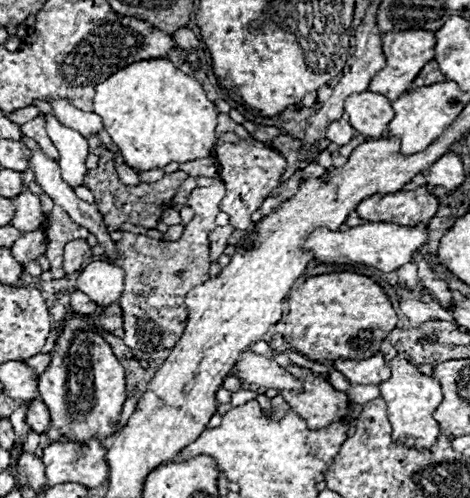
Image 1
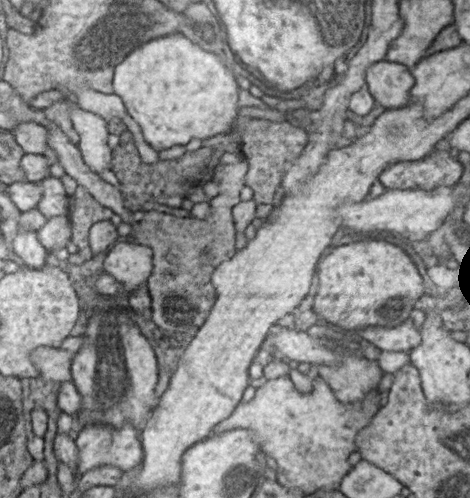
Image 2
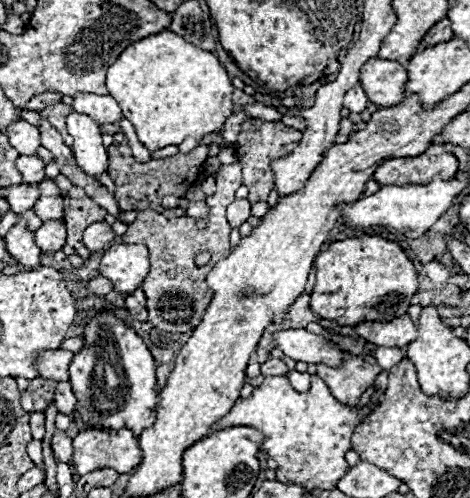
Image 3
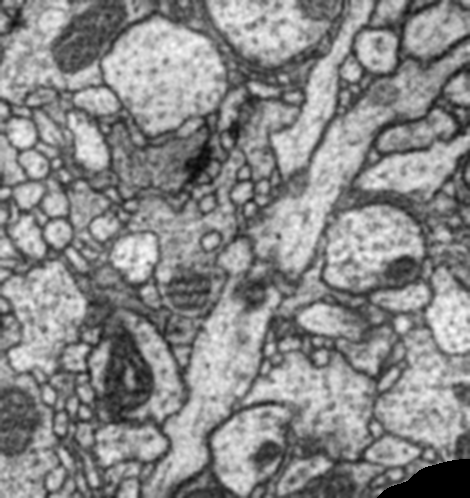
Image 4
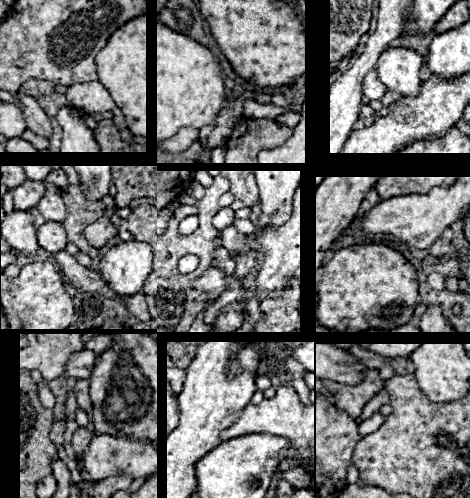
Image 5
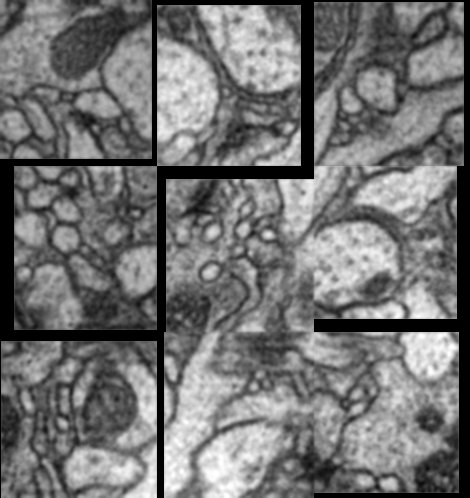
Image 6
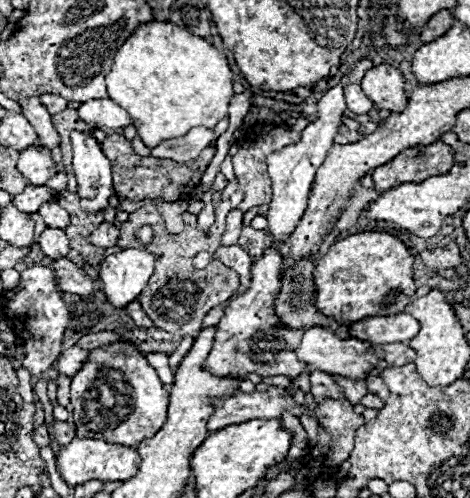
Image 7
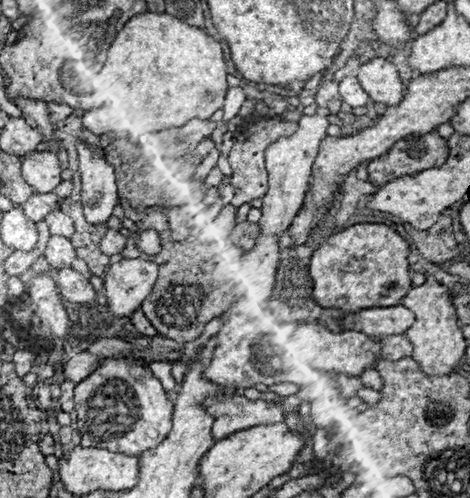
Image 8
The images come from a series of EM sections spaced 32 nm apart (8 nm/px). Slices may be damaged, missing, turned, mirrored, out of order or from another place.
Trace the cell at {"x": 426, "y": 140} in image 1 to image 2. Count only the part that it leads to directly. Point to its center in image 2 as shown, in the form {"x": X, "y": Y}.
{"x": 442, "y": 79}

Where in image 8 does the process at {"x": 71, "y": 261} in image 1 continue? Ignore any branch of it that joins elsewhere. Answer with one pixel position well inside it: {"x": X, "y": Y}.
{"x": 112, "y": 243}

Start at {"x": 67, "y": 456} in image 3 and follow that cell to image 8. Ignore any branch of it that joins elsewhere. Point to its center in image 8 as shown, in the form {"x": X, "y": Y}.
{"x": 68, "y": 437}

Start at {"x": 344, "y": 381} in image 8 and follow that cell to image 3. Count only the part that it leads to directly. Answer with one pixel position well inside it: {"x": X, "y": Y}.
{"x": 358, "y": 373}

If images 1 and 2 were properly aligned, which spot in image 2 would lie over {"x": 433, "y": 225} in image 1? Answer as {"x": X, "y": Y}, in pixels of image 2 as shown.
{"x": 456, "y": 190}

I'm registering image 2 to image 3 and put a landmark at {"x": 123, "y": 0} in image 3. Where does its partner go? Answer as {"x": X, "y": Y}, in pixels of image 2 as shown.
{"x": 131, "y": 0}

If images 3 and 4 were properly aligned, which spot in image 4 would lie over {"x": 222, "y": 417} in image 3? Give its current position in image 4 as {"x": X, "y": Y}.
{"x": 243, "y": 397}

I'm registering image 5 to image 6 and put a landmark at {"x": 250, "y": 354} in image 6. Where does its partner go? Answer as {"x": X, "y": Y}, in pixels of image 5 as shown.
{"x": 253, "y": 365}

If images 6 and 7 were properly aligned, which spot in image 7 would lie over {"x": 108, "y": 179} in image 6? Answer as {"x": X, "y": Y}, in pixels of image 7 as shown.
{"x": 95, "y": 182}

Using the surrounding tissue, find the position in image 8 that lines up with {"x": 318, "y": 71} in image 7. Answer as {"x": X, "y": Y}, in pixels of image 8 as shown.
{"x": 314, "y": 64}

